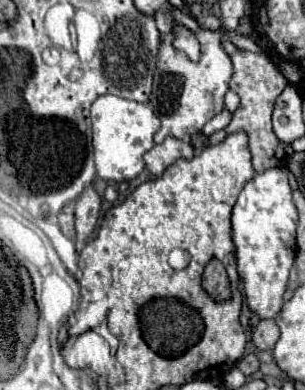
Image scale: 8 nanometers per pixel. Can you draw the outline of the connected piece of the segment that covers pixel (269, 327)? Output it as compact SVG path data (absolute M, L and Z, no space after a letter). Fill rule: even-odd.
M261 320L253 332L253 344L259 350L271 350L279 340L279 326L275 320Z

